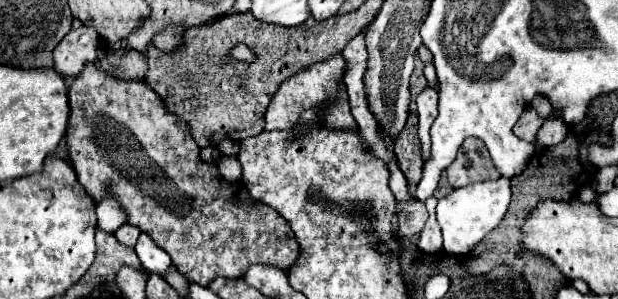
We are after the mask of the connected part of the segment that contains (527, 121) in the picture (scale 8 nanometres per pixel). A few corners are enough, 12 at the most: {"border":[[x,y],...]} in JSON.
{"border":[[527,109],[513,133],[523,141],[535,141],[545,117]]}

